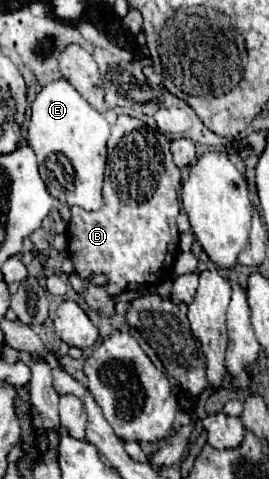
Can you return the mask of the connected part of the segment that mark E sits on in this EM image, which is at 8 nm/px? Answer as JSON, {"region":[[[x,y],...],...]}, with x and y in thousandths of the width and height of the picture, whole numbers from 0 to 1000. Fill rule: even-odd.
{"region":[[[238,163],[171,175],[119,213],[104,301],[126,309],[156,376],[230,426],[364,438],[379,430],[379,380],[394,351],[394,292],[409,259]]]}

